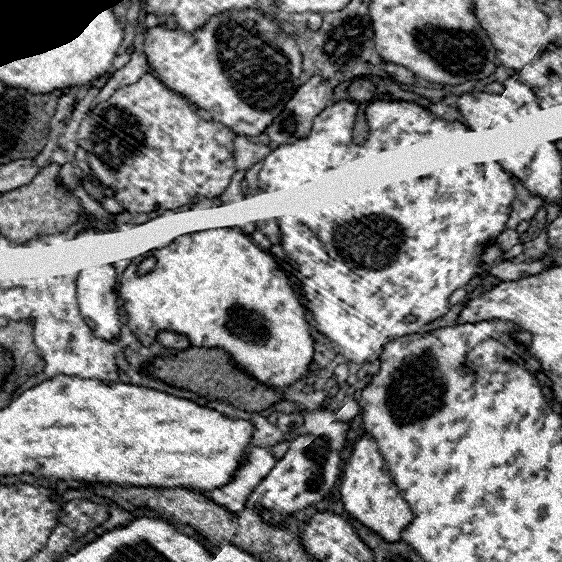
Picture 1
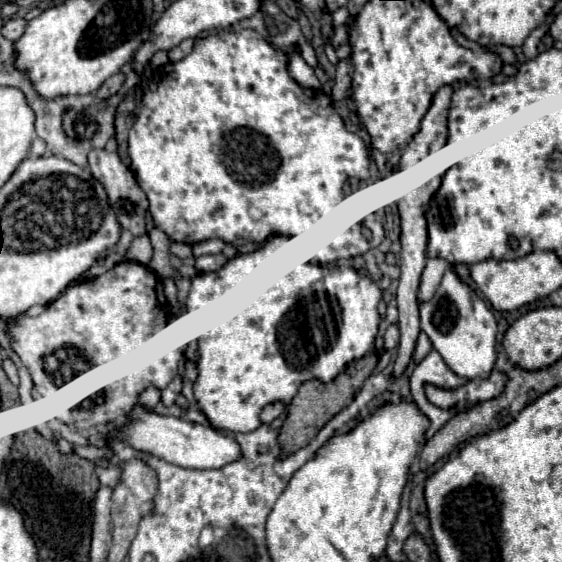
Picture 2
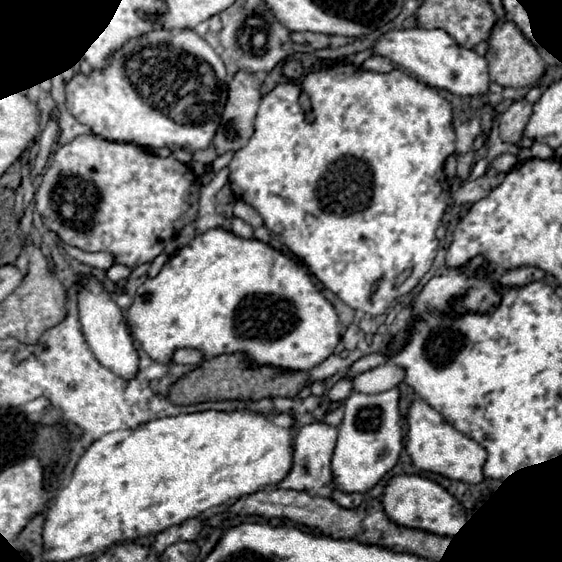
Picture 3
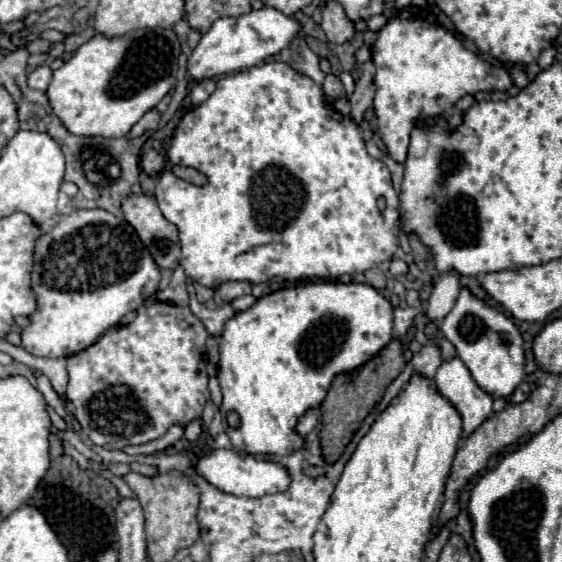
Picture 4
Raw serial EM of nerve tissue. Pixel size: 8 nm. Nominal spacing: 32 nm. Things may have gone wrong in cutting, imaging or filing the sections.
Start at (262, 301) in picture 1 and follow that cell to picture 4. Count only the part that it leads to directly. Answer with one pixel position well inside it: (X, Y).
(277, 361)

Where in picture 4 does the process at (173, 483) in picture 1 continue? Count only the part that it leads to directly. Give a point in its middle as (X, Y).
(367, 548)

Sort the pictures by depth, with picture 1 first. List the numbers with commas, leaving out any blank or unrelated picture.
1, 4, 3, 2

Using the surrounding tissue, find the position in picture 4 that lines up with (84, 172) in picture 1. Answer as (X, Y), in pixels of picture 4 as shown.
(147, 452)

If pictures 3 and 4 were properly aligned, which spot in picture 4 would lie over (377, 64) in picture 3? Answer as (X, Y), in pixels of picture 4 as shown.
(202, 92)

